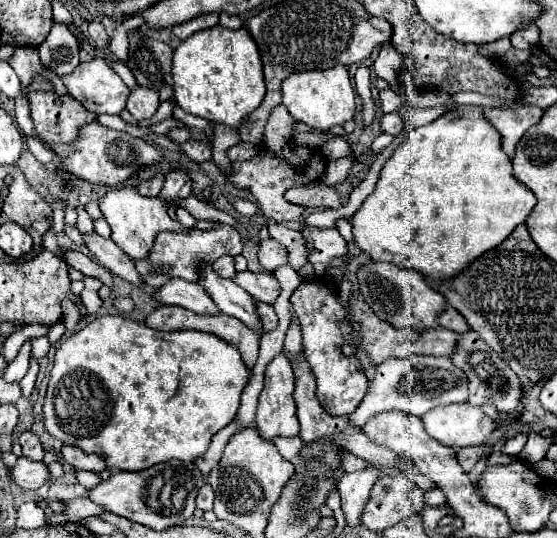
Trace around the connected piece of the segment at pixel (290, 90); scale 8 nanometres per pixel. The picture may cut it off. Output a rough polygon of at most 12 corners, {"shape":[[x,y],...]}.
{"shape":[[346,66],[282,82],[290,114],[328,130],[352,120]]}

